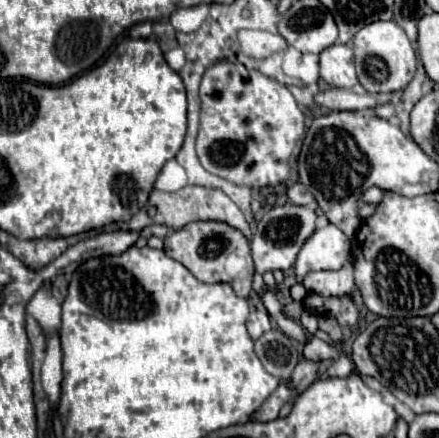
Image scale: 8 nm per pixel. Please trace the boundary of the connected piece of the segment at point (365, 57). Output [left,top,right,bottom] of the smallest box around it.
[353,22,417,92]

